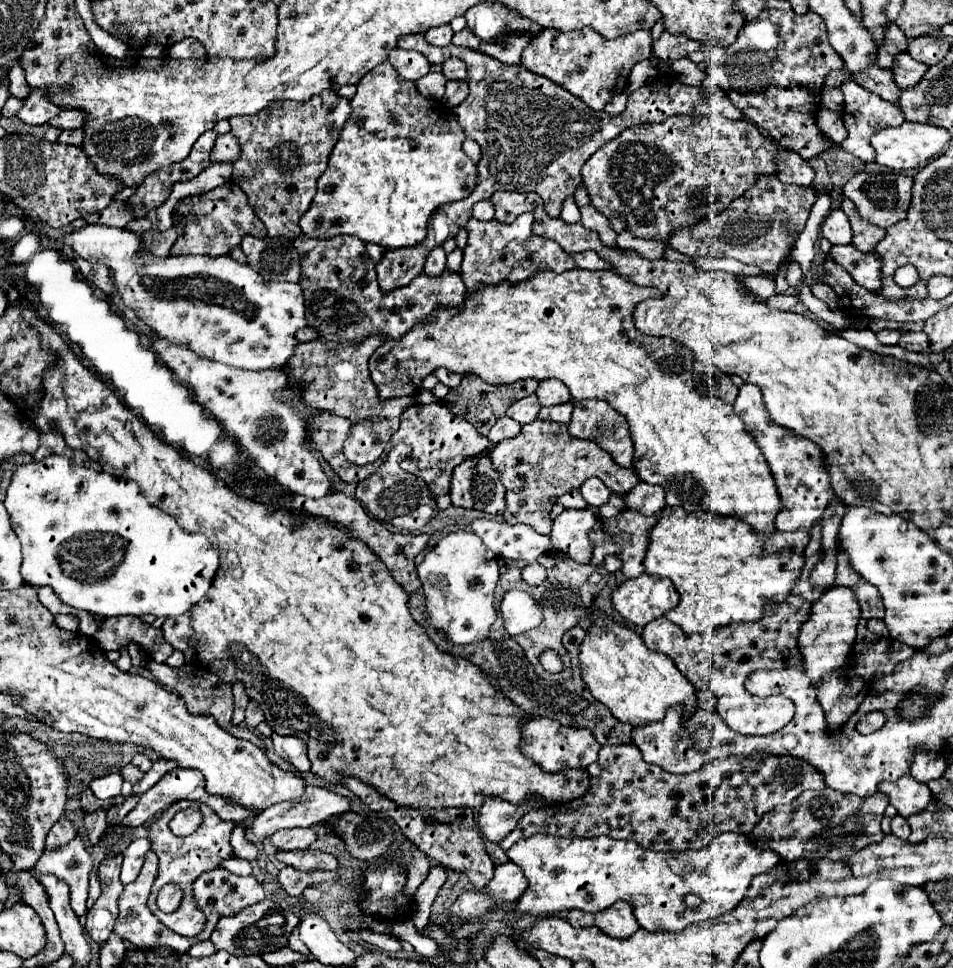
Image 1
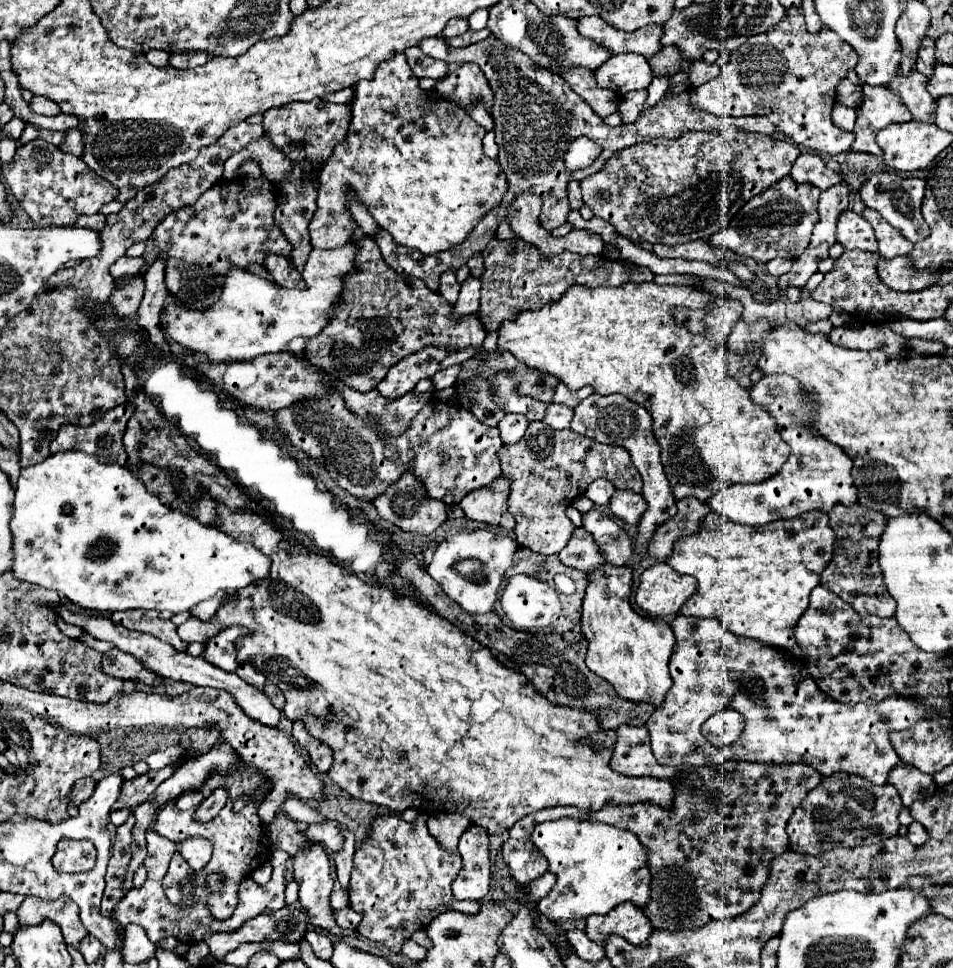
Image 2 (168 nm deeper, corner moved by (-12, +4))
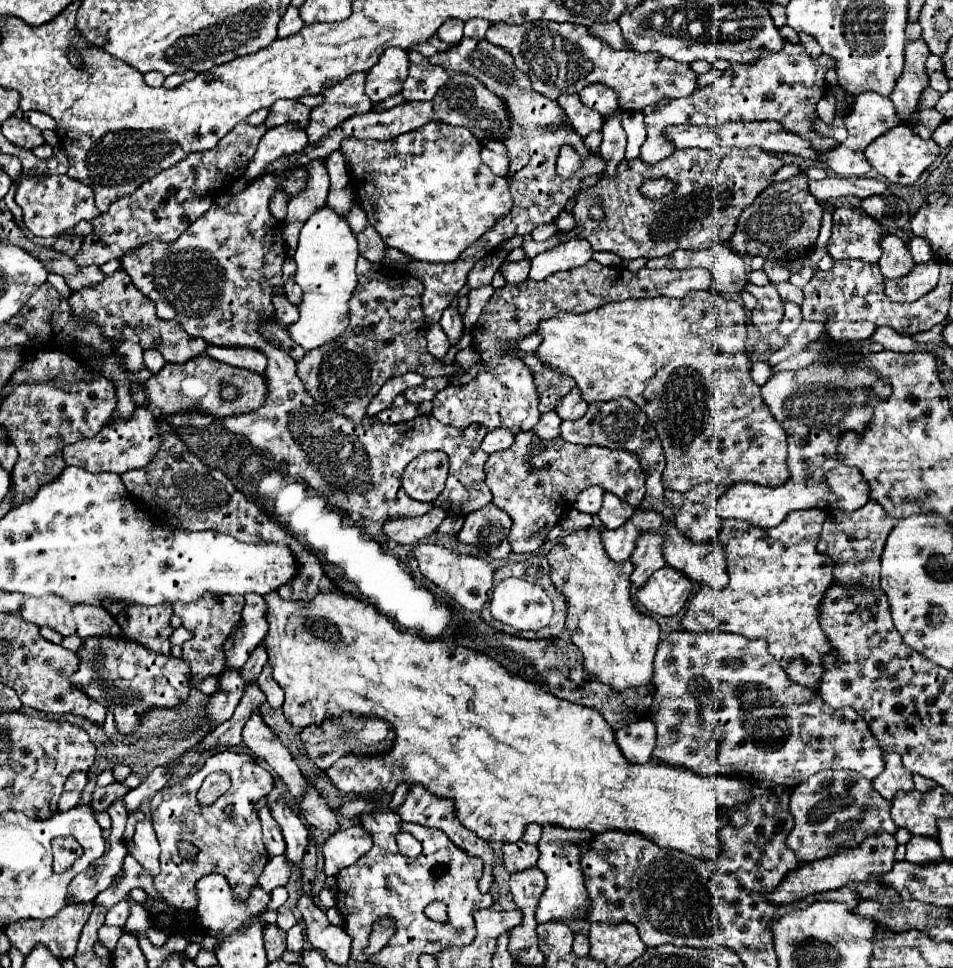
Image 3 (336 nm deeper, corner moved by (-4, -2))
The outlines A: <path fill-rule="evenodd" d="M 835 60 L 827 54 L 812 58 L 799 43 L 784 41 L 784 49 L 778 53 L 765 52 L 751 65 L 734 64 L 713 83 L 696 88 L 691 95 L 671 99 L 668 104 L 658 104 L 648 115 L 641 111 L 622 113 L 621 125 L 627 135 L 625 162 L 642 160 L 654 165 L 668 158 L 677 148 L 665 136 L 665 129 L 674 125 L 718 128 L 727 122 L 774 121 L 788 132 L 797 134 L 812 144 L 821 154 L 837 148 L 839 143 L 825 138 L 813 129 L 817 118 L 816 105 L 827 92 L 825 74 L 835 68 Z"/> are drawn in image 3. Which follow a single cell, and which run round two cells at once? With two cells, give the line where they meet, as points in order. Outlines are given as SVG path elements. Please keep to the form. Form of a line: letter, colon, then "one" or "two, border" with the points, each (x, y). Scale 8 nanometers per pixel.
A: two, border (645, 116), (643, 124), (646, 137), (641, 144), (639, 158)

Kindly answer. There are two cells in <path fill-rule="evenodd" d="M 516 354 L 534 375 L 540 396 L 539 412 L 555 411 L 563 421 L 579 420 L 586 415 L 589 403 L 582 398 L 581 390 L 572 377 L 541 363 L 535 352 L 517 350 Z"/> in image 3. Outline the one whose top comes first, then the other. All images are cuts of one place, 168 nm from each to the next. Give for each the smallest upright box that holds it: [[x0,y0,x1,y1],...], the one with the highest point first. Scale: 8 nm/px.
[[516,350,577,412],[555,387,589,421]]

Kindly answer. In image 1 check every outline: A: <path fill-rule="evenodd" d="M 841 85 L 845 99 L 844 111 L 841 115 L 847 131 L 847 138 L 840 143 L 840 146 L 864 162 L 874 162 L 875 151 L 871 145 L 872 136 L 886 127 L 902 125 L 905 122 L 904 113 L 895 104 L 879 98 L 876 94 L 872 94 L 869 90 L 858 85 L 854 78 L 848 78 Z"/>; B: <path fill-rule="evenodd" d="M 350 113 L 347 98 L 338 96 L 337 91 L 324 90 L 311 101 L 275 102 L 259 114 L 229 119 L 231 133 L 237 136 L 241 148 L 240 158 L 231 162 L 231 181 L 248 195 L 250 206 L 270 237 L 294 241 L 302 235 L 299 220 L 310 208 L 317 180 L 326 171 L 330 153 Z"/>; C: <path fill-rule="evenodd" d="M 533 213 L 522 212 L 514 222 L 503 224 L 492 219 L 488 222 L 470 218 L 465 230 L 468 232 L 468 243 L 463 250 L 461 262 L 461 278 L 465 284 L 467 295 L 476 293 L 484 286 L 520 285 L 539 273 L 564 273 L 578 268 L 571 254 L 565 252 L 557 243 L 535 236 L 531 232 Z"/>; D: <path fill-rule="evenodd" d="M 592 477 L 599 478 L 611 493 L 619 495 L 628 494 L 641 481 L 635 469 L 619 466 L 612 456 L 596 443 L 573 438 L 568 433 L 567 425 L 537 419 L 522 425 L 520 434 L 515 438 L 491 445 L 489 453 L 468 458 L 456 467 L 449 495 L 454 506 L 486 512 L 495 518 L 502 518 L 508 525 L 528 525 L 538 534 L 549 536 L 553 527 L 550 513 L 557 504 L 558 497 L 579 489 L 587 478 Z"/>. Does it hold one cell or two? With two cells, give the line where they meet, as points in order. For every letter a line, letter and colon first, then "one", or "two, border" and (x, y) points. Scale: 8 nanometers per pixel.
A: one
B: one
C: one
D: two, border (489, 453), (491, 465), (496, 470), (505, 489), (505, 505), (502, 517)

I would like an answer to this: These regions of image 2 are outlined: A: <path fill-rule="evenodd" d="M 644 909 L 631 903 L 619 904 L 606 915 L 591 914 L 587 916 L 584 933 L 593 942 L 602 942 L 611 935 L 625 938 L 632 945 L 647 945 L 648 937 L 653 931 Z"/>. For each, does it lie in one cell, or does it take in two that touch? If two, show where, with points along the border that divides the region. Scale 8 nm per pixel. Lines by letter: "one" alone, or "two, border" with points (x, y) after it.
A: one

